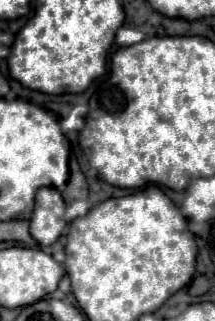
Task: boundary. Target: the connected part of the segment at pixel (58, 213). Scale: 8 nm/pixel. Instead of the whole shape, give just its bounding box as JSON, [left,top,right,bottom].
[31,188,65,246]

